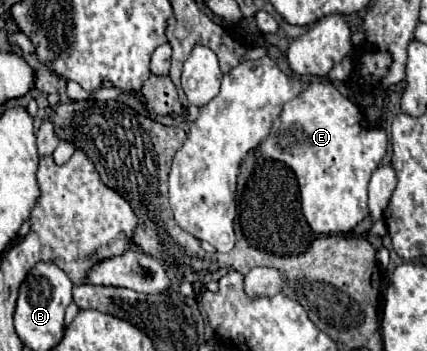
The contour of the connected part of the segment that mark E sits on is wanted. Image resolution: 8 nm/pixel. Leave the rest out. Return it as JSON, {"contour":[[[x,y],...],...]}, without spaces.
{"contour":[[[311,83],[303,93],[285,103],[281,115],[271,127],[271,135],[259,145],[259,149],[281,161],[281,155],[287,155],[287,165],[293,169],[301,189],[301,209],[309,227],[317,235],[343,235],[349,233],[359,221],[367,217],[367,187],[371,175],[381,165],[381,159],[387,153],[389,137],[385,129],[363,129],[359,125],[359,109],[343,97],[329,83]]]}

